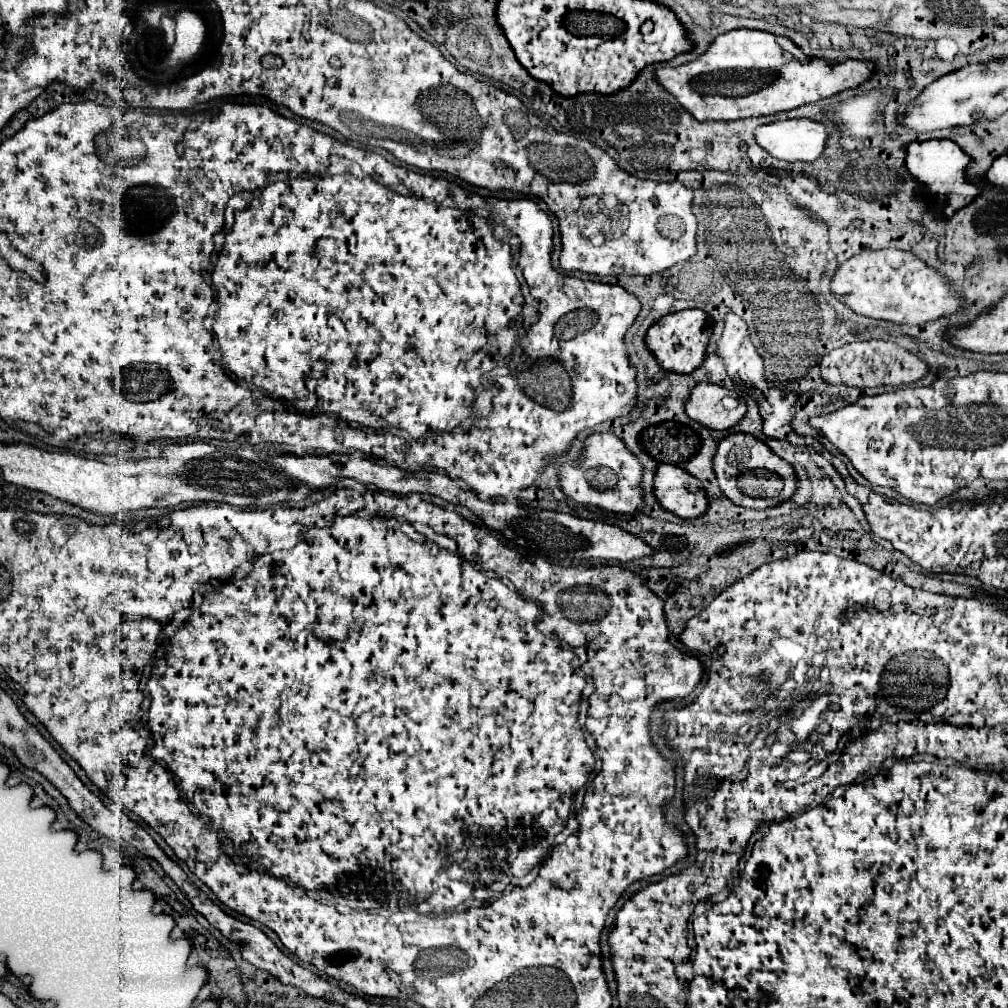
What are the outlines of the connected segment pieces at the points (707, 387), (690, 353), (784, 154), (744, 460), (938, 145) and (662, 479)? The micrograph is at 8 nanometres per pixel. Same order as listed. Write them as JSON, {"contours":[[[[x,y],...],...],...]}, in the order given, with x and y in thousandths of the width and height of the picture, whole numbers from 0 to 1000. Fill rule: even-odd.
{"contours":[[[[696,379],[690,383],[690,387],[685,391],[685,397],[681,399],[683,413],[706,427],[724,427],[740,413],[742,403],[734,397],[734,401],[722,405],[722,401],[718,399],[722,395],[734,397],[734,393],[728,387]]],[[[677,308],[677,310],[667,310],[667,312],[655,315],[643,327],[641,339],[643,339],[643,345],[647,347],[647,351],[651,353],[651,357],[655,359],[655,363],[659,363],[659,367],[683,371],[698,359],[704,333],[706,333],[704,313],[698,308]]],[[[788,117],[750,127],[750,139],[768,157],[780,161],[810,161],[819,147],[821,131],[813,121]]],[[[724,431],[722,435],[718,435],[710,446],[710,454],[708,454],[708,466],[710,466],[710,474],[712,474],[712,480],[714,480],[714,486],[718,488],[718,492],[722,492],[728,500],[736,502],[736,504],[748,504],[748,506],[760,506],[764,502],[772,502],[776,498],[782,498],[788,488],[792,486],[792,474],[790,474],[790,468],[788,468],[788,462],[782,460],[780,456],[776,456],[774,452],[770,452],[756,437],[752,437],[750,433],[744,433],[744,431]],[[744,464],[762,464],[764,468],[770,468],[772,472],[778,474],[778,486],[774,488],[772,494],[744,494],[740,490],[734,488],[732,484],[732,474],[744,466]]],[[[919,139],[919,141],[905,141],[901,145],[901,155],[899,155],[899,165],[907,177],[917,185],[917,190],[921,194],[927,194],[933,200],[931,210],[937,210],[938,214],[944,214],[950,206],[958,204],[966,194],[972,192],[974,185],[966,185],[958,181],[956,169],[960,165],[962,157],[960,153],[954,151],[950,143],[944,139]]],[[[655,460],[649,474],[649,490],[657,504],[675,514],[692,514],[700,510],[704,498],[692,474],[675,462]]]]}

